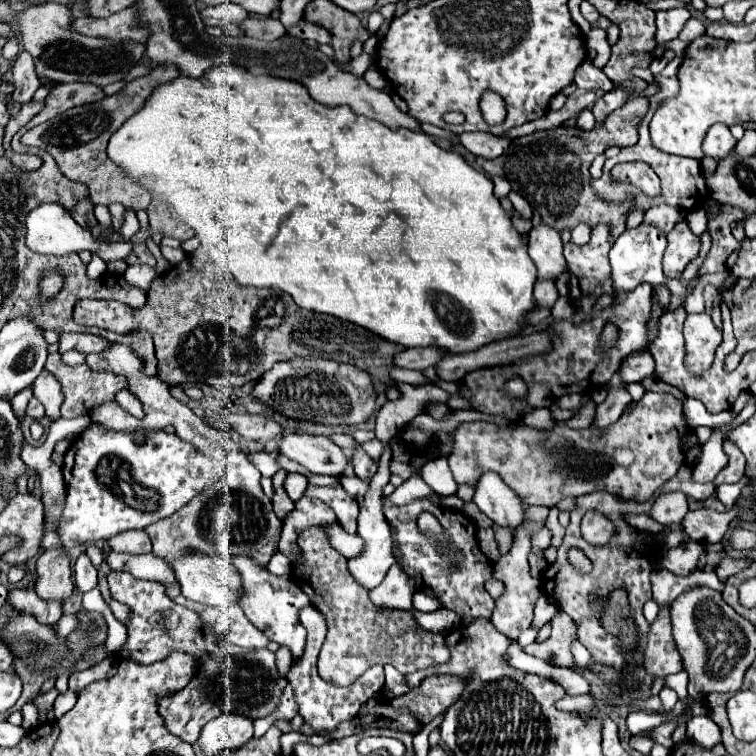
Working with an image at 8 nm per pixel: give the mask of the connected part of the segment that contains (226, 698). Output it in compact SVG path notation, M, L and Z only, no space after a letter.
M110 572L108 586L112 598L130 608L130 618L126 622L128 640L124 648L114 654L116 664L124 660L152 664L156 660L162 660L172 650L184 650L200 660L200 672L192 678L192 682L188 682L186 688L174 694L162 696L158 702L158 712L164 718L166 728L174 736L194 744L202 726L222 712L238 712L248 714L252 718L262 718L278 706L280 694L286 688L288 680L278 678L274 652L266 648L238 648L232 646L226 636L214 636L214 632L200 620L194 610L172 602L164 594L164 586L158 582L138 580L132 578L132 574L124 572Z

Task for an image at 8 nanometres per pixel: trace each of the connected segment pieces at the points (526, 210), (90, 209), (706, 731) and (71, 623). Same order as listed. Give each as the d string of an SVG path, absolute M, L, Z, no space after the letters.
M510 192L508 194L508 198L510 198L510 202L512 202L512 206L514 206L514 210L518 210L524 218L532 218L532 208L528 206L528 202L520 196L520 194L516 194L516 192Z
M84 200L84 202L78 202L76 204L76 210L72 212L74 220L86 228L86 230L92 230L96 226L96 218L94 218L94 204L90 200Z
M694 716L688 720L688 740L698 744L702 750L712 750L716 744L722 744L720 728L708 716Z
M64 614L64 616L62 616L62 620L58 622L58 632L56 632L56 634L66 638L66 636L76 628L76 622L78 622L78 620L76 620L76 616L68 616L68 614Z

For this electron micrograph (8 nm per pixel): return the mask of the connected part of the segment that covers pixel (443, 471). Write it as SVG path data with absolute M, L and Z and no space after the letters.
M440 456L432 462L428 462L422 470L422 478L424 482L434 490L438 492L440 496L454 496L456 490L458 490L458 484L454 482L452 478L452 472L448 468L448 460L446 456Z

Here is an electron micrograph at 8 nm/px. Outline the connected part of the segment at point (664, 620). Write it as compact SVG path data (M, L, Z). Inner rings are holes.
M664 604L658 612L658 618L650 624L644 646L644 668L652 678L682 670L682 658L672 638L670 604Z

